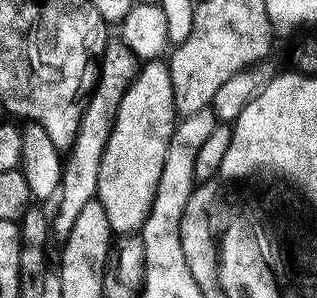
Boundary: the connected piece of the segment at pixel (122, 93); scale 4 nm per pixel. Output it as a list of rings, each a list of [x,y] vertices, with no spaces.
[[[109,38],[104,52],[100,55],[100,73],[96,77],[96,87],[92,91],[92,96],[88,98],[88,105],[82,115],[78,137],[63,162],[64,176],[60,178],[58,192],[60,208],[56,211],[56,219],[54,215],[50,223],[55,238],[56,235],[58,237],[57,240],[63,241],[68,238],[70,229],[74,229],[78,213],[86,202],[96,198],[102,153],[108,144],[114,121],[118,117],[118,105],[122,105],[122,97],[126,97],[126,89],[130,89],[130,85],[136,80],[136,74],[140,72],[141,66],[142,61],[125,45],[123,39]]]

